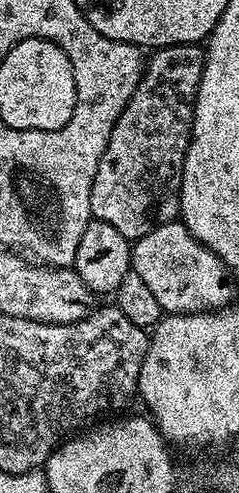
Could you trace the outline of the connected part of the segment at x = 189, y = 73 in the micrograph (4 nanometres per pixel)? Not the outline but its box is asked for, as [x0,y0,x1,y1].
[90,44,206,240]

